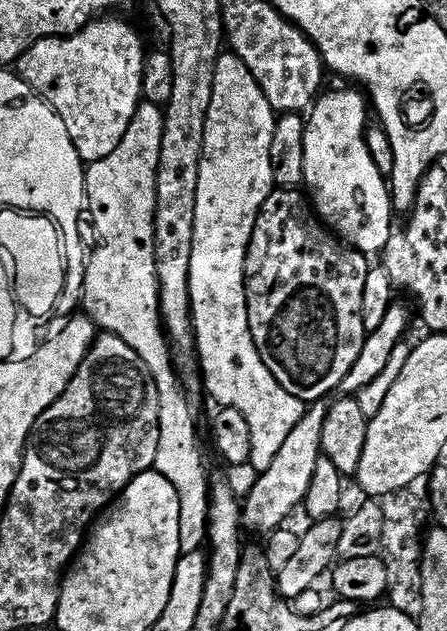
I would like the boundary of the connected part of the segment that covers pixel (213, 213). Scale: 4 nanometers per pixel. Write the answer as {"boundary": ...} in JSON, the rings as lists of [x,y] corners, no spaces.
{"boundary":[[[231,53],[221,54],[214,69],[214,93],[210,97],[210,113],[206,113],[206,133],[204,134],[202,157],[200,158],[200,168],[198,169],[198,197],[194,205],[194,245],[190,253],[192,330],[196,332],[196,354],[198,356],[198,367],[202,372],[202,379],[204,375],[204,387],[217,399],[217,404],[220,407],[233,407],[234,409],[238,409],[238,413],[242,413],[242,417],[246,417],[246,425],[250,425],[250,457],[248,458],[248,462],[251,463],[254,470],[258,473],[270,469],[270,465],[274,462],[274,457],[278,457],[278,453],[282,449],[282,444],[286,442],[286,437],[290,437],[294,425],[298,425],[298,421],[302,421],[306,410],[306,404],[298,397],[286,393],[286,389],[282,389],[282,385],[278,385],[278,381],[274,381],[274,373],[270,373],[270,369],[266,369],[266,365],[254,345],[254,337],[250,333],[248,302],[246,301],[246,293],[244,292],[244,266],[246,265],[246,253],[250,245],[250,237],[254,233],[256,218],[266,201],[266,197],[270,197],[276,187],[274,169],[270,161],[270,145],[274,137],[277,118],[277,112],[272,110],[270,101],[266,101],[266,93],[262,93],[258,81],[254,81],[254,73],[250,73],[250,69],[246,69],[246,65],[242,65],[242,61],[236,55]]]}

